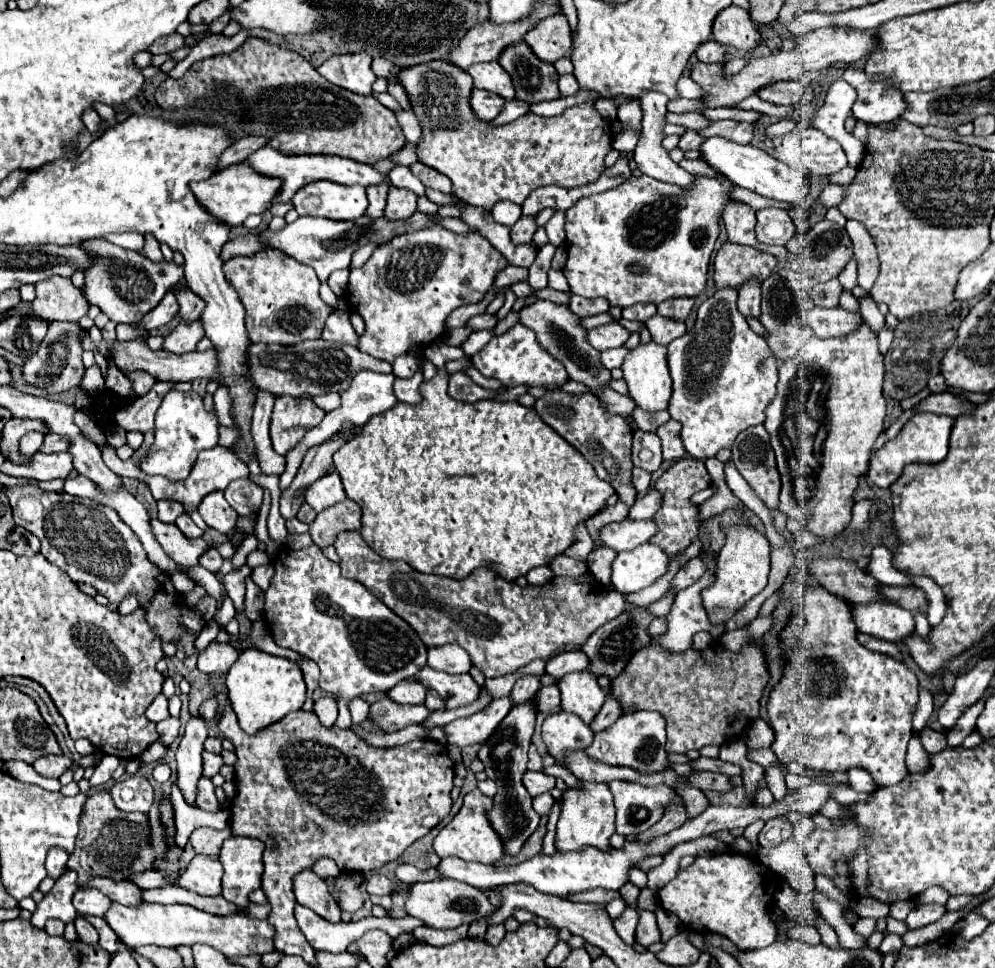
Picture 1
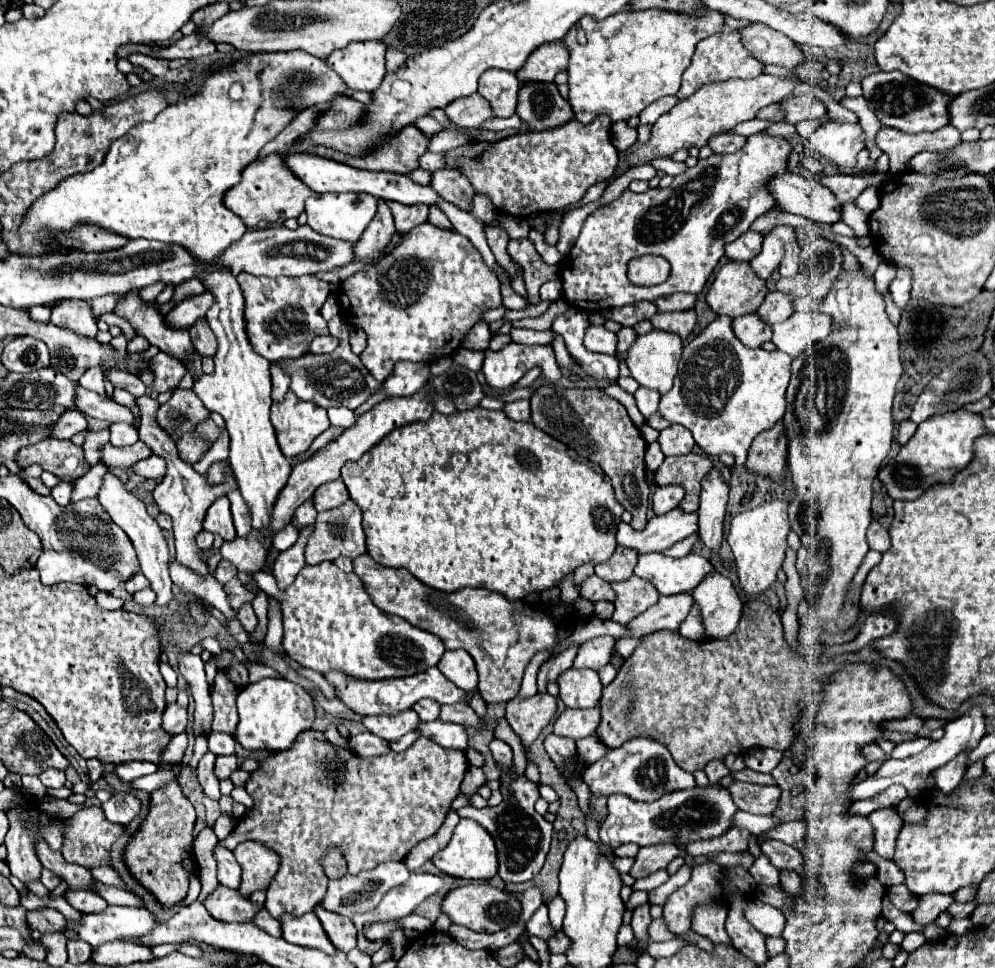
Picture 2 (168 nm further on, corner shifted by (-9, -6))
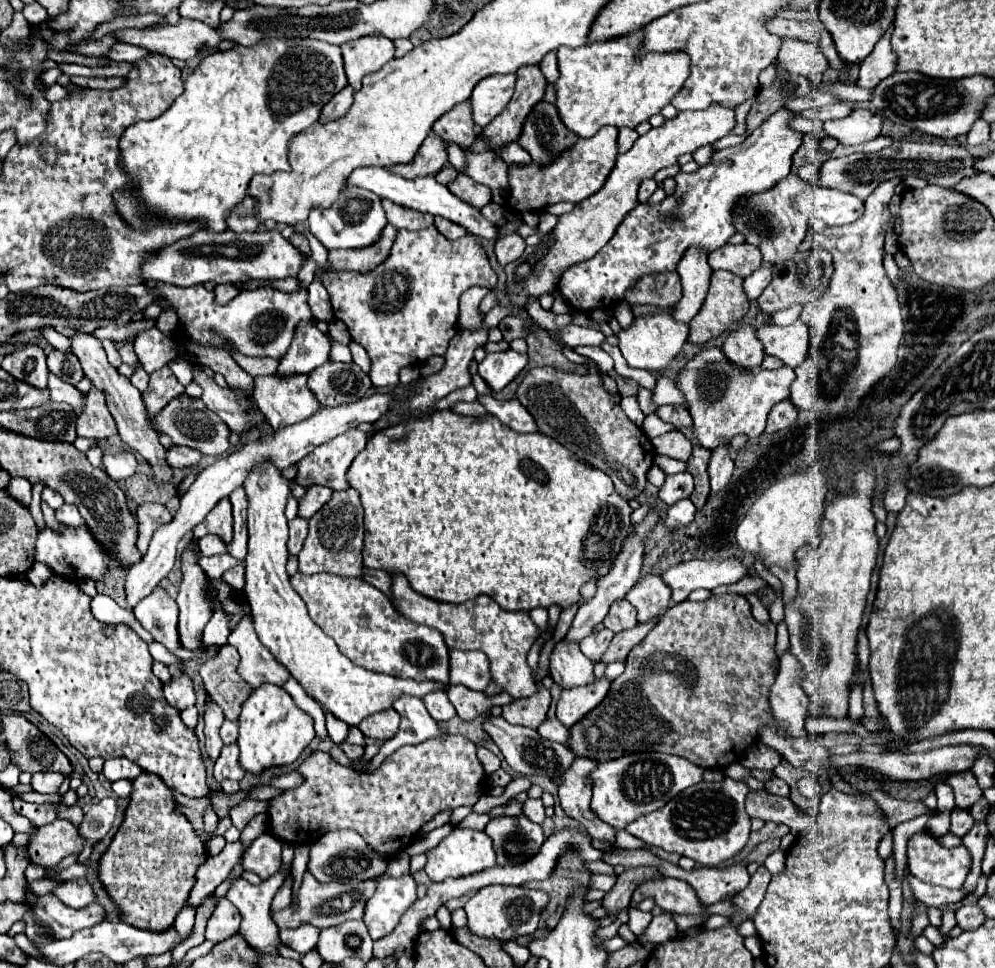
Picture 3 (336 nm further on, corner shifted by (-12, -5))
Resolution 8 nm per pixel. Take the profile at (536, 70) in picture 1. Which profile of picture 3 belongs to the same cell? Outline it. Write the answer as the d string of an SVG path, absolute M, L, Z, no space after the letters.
M540 100L532 114L528 114L518 144L532 156L538 164L548 164L556 154L570 148L578 136L568 130L558 114L558 108L550 102Z

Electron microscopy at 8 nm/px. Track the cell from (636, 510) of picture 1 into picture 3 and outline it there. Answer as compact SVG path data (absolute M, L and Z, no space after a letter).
M680 472L674 476L666 476L666 482L662 484L662 488L658 490L658 498L662 502L666 502L668 506L676 504L682 498L688 498L694 490L694 480L692 474L688 472Z

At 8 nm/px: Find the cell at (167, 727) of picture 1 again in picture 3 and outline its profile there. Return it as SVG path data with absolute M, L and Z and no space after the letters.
M180 674L178 678L172 678L170 684L164 684L164 698L168 700L170 706L176 706L178 710L194 706L196 696L194 696L192 680L184 674Z

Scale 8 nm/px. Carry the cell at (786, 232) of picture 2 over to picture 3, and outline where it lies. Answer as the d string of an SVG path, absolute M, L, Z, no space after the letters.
M764 262L764 264L760 266L760 270L754 270L754 272L744 280L744 292L746 292L746 296L748 296L750 300L756 300L756 298L762 294L762 290L770 284L770 280L772 280L772 264Z

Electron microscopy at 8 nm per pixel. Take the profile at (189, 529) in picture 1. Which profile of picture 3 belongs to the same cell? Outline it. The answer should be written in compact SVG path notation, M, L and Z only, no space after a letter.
M216 536L200 538L198 546L200 546L200 552L204 556L214 556L214 554L224 554L226 552L226 544L220 538L216 538Z

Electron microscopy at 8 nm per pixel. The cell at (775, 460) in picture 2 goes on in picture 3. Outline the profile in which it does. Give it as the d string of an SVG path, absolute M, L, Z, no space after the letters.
M790 400L776 404L772 408L772 414L768 414L768 424L766 424L764 434L776 434L780 430L792 428L796 424L796 416L798 416L798 412Z

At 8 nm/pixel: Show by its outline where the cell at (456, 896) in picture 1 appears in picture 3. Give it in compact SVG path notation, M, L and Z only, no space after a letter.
M486 886L480 888L464 906L468 916L468 928L476 936L514 940L516 936L532 934L538 928L540 910L546 906L548 896L542 890L530 890L520 886Z

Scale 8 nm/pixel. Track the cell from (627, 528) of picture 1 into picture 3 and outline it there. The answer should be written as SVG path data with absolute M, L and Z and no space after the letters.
M686 498L686 500L680 500L674 506L670 506L668 508L668 514L664 516L662 522L664 522L666 530L678 530L682 526L688 526L694 520L694 514L696 514L696 508Z

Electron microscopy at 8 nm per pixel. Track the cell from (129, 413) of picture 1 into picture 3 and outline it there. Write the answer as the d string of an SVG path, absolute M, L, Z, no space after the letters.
M50 374L50 378L48 378L48 388L50 388L52 402L66 402L74 408L76 416L82 414L82 410L86 406L86 392L80 392L78 388L74 388L68 382L62 382L54 374Z

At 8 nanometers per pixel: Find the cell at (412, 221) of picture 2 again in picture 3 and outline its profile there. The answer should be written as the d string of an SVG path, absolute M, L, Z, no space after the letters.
M382 200L382 206L386 210L386 218L390 224L394 224L396 228L406 228L406 230L420 230L426 228L434 222L432 214L420 214L416 210L408 210L404 206L396 206L394 202Z

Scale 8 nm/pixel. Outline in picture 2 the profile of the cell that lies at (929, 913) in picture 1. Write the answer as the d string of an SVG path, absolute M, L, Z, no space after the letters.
M967 901L967 903L953 903L951 907L949 907L949 911L953 913L953 917L955 919L963 919L963 917L969 917L973 911L975 911L975 907L977 907L979 903L977 901Z

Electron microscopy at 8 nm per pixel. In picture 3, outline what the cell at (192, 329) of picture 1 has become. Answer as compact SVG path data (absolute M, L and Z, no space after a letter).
M162 366L160 370L150 374L150 384L148 390L142 394L142 400L146 404L146 410L150 414L160 412L172 398L184 394L184 386L176 380L176 376L172 374L170 366Z

